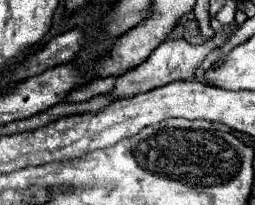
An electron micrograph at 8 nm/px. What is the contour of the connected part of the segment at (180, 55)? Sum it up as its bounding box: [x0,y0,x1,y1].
[107,24,239,100]

